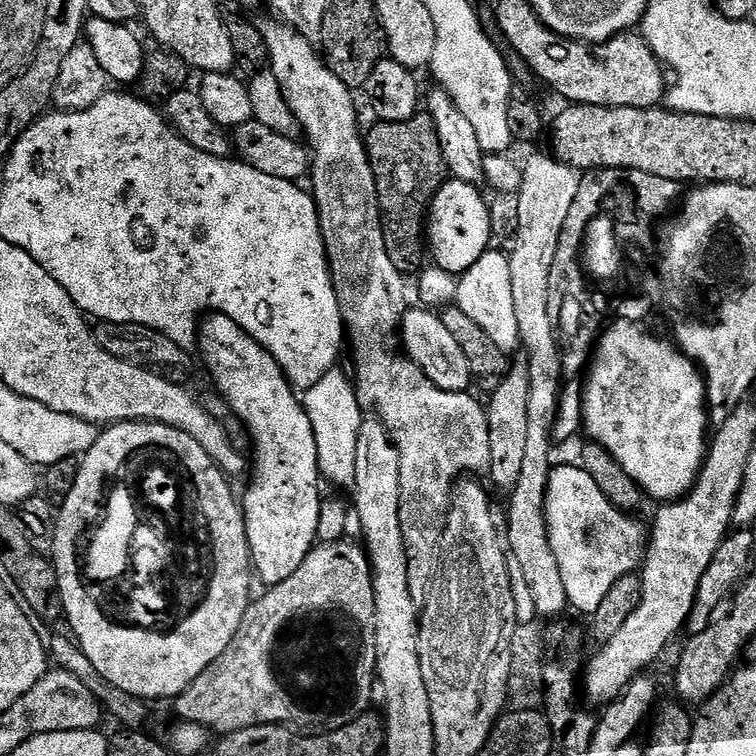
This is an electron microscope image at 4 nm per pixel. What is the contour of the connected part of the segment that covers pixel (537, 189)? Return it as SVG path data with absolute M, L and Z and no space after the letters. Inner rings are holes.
M547 154L548 156L532 156L528 160L528 165L523 165L522 171L524 173L524 183L520 185L520 198L521 198L521 241L517 249L514 249L510 253L510 272L512 274L512 283L516 285L516 313L518 314L518 326L520 327L520 343L526 351L526 357L529 364L530 372L530 396L529 396L529 430L527 437L526 458L523 459L521 477L518 478L516 487L511 489L510 496L512 496L512 502L506 506L506 543L511 556L518 558L518 566L522 566L522 574L526 577L526 582L530 582L530 594L534 597L534 610L537 617L545 618L546 621L552 622L557 618L560 618L564 611L569 611L570 605L568 602L568 595L566 594L566 586L562 583L562 570L558 568L558 558L554 556L554 546L550 542L550 530L548 529L548 518L546 516L546 496L548 494L548 475L552 473L554 467L554 460L551 460L548 455L551 454L552 448L548 443L553 443L554 429L556 427L556 414L560 410L560 394L562 391L562 385L565 383L563 374L563 362L561 360L561 342L558 339L558 328L554 323L554 308L550 303L550 270L554 266L554 258L558 252L559 236L562 234L562 228L566 226L566 218L570 212L570 206L573 205L574 200L578 195L578 190L581 181L581 173L570 167L568 164L562 163L562 161L556 159L555 155Z

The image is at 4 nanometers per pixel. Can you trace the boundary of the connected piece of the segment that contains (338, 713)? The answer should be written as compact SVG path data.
M347 539L337 540L334 544L321 543L312 549L306 558L304 567L295 572L286 582L269 587L264 597L253 599L248 605L248 613L244 616L242 626L234 638L234 642L217 660L211 664L201 676L180 696L175 697L176 712L184 722L201 724L206 729L218 731L218 734L237 732L259 724L282 724L295 726L300 730L331 730L341 728L354 718L365 715L372 704L372 682L376 675L376 603L374 602L374 586L372 585L372 563L368 560L367 551L359 543Z

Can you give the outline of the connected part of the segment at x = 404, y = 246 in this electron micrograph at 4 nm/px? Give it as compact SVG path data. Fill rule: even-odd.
M428 114L411 116L406 122L376 122L366 132L366 147L372 157L372 167L376 170L376 185L380 190L380 211L384 217L384 237L386 252L390 254L390 262L398 266L405 274L419 273L426 261L426 217L432 206L436 191L444 185L449 175L448 166L444 162L442 146L439 144L438 130L432 117Z

